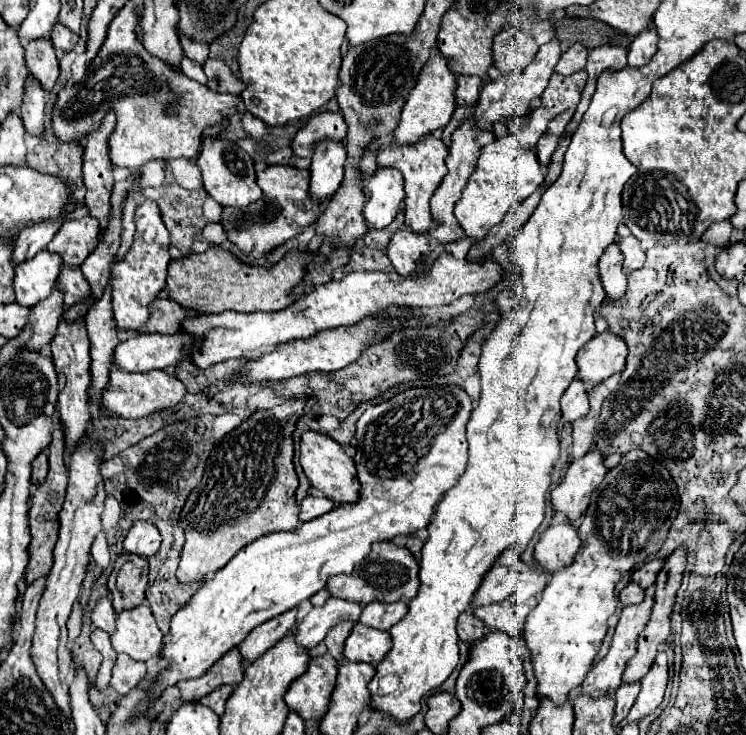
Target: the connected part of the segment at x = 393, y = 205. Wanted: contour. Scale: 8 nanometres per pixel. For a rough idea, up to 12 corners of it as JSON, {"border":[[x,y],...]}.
{"border":[[376,169],[366,181],[362,215],[384,229],[400,211],[404,179]]}

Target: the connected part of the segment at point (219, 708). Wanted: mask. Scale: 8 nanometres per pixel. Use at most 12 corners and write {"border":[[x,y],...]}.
{"border":[[222,685],[200,703],[210,707],[216,715],[224,713],[224,703],[232,687]]}

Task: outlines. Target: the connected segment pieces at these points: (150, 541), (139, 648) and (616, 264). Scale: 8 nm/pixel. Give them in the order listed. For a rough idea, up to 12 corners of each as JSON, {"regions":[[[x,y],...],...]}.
{"regions":[[[136,521],[124,539],[124,551],[150,557],[160,533],[150,521]],[[146,605],[116,617],[114,651],[156,657],[162,631]],[[618,243],[600,257],[598,273],[606,295],[614,303],[626,291],[626,273]]]}

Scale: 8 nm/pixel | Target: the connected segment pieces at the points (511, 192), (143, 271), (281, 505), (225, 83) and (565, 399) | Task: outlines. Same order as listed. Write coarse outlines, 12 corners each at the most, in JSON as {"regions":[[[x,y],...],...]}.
{"regions":[[[518,135],[480,151],[454,215],[472,239],[544,183]],[[156,203],[134,213],[134,243],[112,265],[112,311],[136,331],[166,285],[170,235]],[[308,397],[214,445],[182,509],[182,583],[296,529]],[[220,59],[202,65],[208,87],[218,93],[240,95],[244,83]],[[576,377],[560,399],[562,421],[588,413],[588,393]]]}

